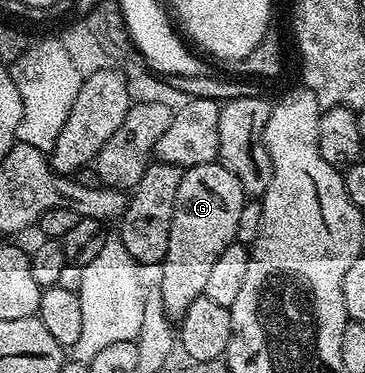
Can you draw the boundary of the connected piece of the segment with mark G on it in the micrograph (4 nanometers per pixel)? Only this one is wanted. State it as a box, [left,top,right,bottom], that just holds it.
[158,163,246,322]

